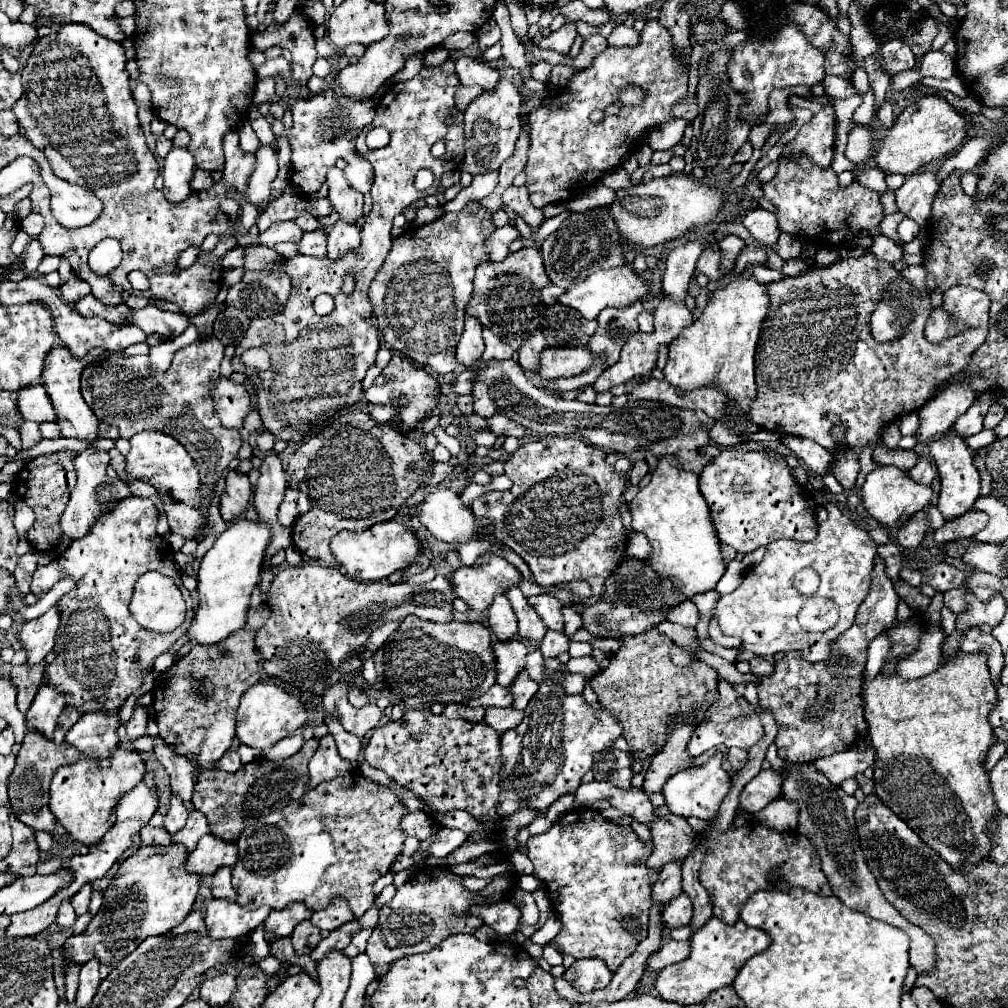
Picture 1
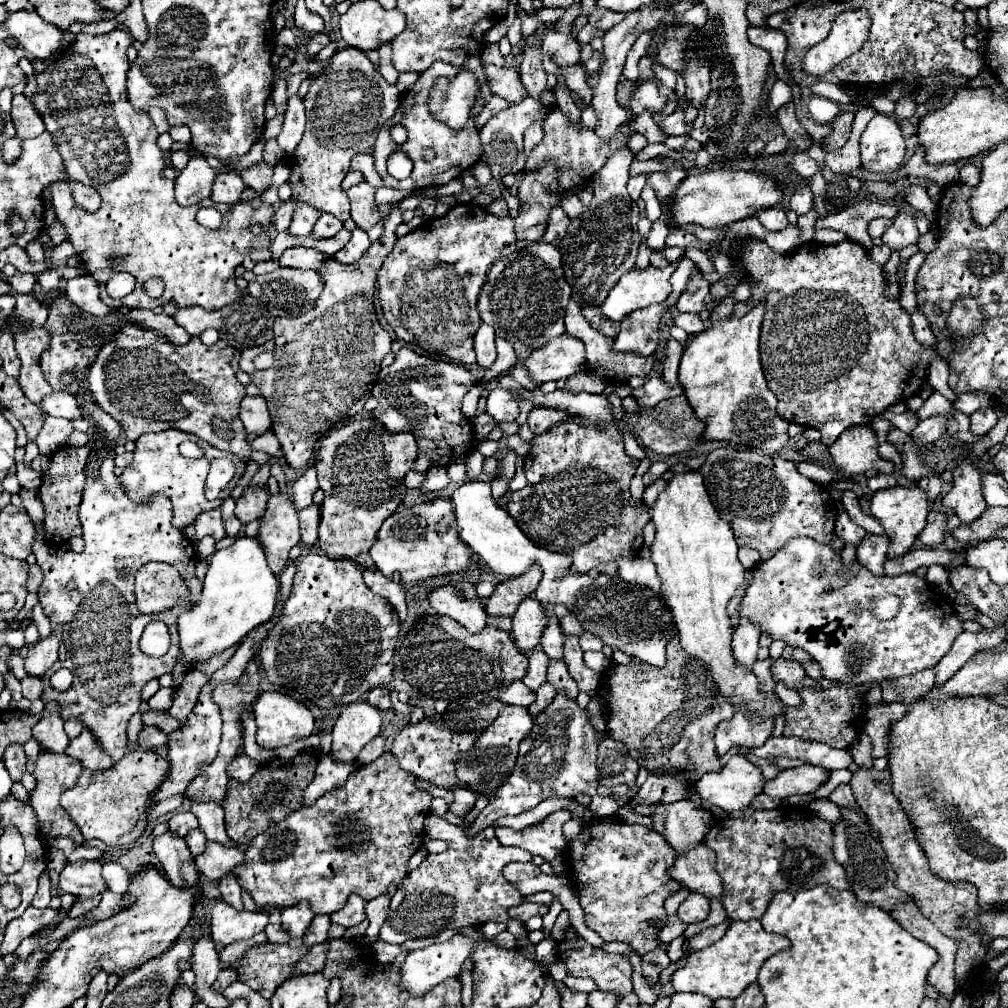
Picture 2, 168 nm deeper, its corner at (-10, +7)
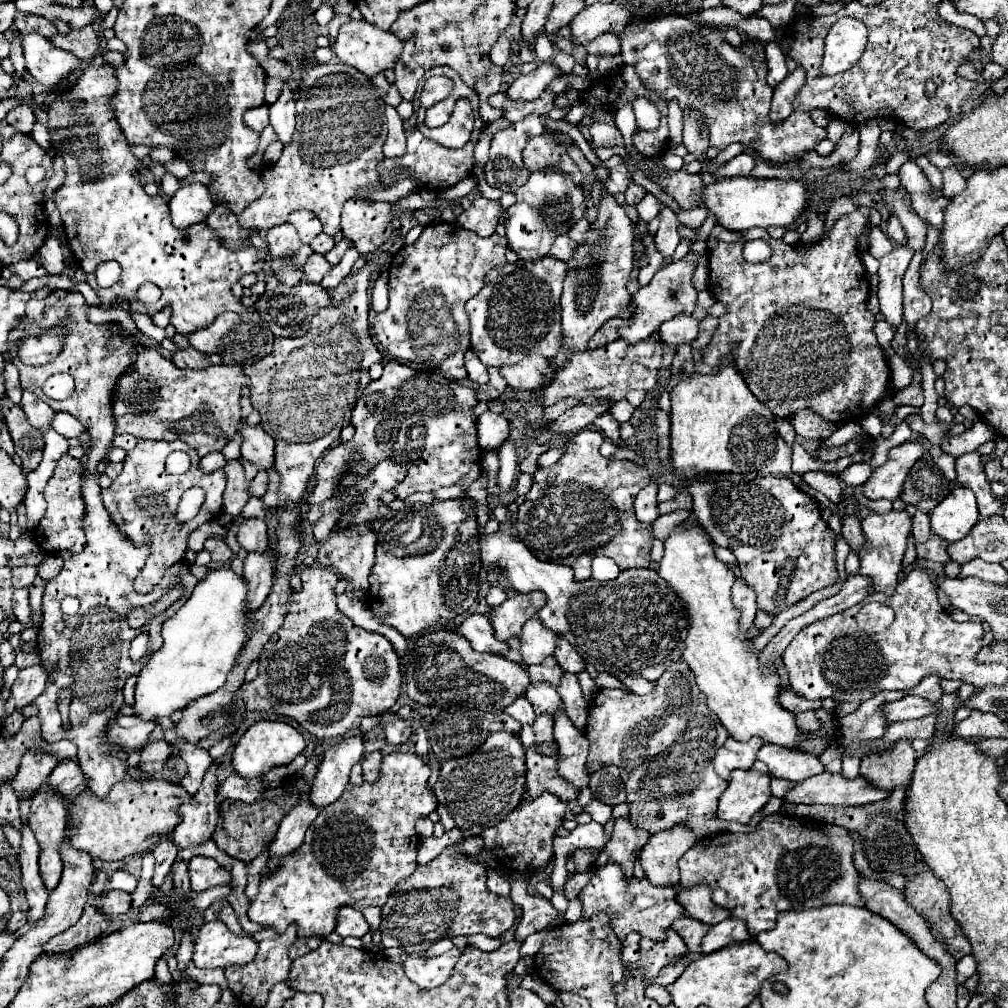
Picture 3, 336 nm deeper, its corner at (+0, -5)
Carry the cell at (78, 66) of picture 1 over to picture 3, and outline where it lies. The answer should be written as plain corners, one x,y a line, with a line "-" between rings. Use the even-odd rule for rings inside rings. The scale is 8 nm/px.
99,54
85,68
75,86
57,92
59,100
49,104
51,150
57,150
59,156
63,154
67,170
65,184
55,192
55,204
61,212
75,262
87,274
87,284
101,294
103,308
111,308
117,298
127,296
133,310
141,308
135,294
139,286
145,282
157,284
163,292
161,300
151,308
141,308
141,312
155,314
163,308
171,308
171,324
183,336
207,328
223,312
245,312
247,308
241,300
231,294
231,286
239,282
243,274
263,272
263,252
255,246
233,252
219,244
207,224
193,224
185,230
177,230
171,224
165,196
149,196
135,178
139,160
131,154
109,110
109,96
113,96
115,88
115,70
103,64
-
107,260
121,264
121,278
111,288
103,290
93,274
97,266

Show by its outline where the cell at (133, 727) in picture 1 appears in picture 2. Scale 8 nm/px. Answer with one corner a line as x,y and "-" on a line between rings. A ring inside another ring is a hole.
143,726
143,730
139,732
139,746
143,750
159,748
165,744
167,744
167,736
157,726

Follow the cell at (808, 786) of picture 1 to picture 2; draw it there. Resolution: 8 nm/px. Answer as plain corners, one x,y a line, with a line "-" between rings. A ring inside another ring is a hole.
841,806
841,820
833,824
833,854
835,854
835,860
845,868
847,880
851,884
851,892
859,900
863,900
865,904
879,906
881,910
889,912
909,934
913,934
915,938
927,942
929,946
933,946
937,950
939,960
931,966
927,980
929,980
929,984
935,986
937,992
941,992
943,996
947,996
951,1000
953,994
955,994
955,972
953,972
953,960
955,960
955,950
957,950
955,940
943,936
933,926
933,922
929,922
919,912
915,902
907,894
903,894
903,892
899,892
895,888
895,884
893,884
895,872
893,870
885,870
885,860
883,860
885,852
879,846
879,842
871,836
869,824
865,822
865,818
857,810

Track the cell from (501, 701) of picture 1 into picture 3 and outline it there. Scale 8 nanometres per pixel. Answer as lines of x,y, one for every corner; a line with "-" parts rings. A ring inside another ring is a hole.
517,698
511,706
507,706
505,708
505,712
509,714
509,716
513,716
515,720
519,720
521,724
533,724
533,720
535,720
535,714
533,714
533,706
529,704
529,700
527,698

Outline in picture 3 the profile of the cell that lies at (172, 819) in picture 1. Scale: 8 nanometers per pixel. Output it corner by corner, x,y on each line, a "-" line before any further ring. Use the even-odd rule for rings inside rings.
161,840
155,850
153,850
153,856
155,856
155,874
153,874
153,886
159,886
163,882
163,878
169,874
169,868
171,864
175,862
175,856
177,856
177,846
171,842
171,840

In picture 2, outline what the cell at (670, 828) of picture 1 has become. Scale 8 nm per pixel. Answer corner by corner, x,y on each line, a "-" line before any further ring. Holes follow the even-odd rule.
705,842
685,850
667,870
667,874
689,890
707,898
721,898
723,894
719,874
715,872
715,852

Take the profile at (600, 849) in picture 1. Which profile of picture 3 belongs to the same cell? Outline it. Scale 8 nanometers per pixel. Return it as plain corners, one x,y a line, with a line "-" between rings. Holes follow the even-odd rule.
607,864
605,868
599,868
589,884
583,888
579,898
585,918
593,916
593,912
605,912
611,916
611,928
615,930
619,940
625,940
629,932
639,932
641,936
649,936
651,940
661,942
667,938
665,932
671,928
671,924
677,918
685,916
685,908
677,902
675,886
653,886
647,878
633,878
631,882
627,882
617,864

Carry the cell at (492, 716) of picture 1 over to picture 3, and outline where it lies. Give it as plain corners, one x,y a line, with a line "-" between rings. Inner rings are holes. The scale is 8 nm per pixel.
493,732
485,744
463,758
441,764
439,780
431,788
437,802
447,808
465,838
479,836
485,828
505,820
525,794
525,748
509,732

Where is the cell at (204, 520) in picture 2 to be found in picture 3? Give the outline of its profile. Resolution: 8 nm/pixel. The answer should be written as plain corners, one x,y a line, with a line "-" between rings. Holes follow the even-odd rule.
209,538
209,540
205,542
205,550
211,552
213,562
215,562
215,560
227,562
227,560
233,558
233,552
229,550
229,546
227,546
225,542
221,542
221,540
215,540
215,538

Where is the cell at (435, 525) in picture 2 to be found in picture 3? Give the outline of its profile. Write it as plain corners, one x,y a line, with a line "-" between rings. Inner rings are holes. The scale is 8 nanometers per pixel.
461,498
447,500
447,502
427,502
427,504
413,504
411,512
403,516
395,516
383,526
377,540
377,562
371,570
369,582
369,598
373,616
395,630
399,630
405,638
419,636
429,626
445,626
453,622
455,616
465,614
473,602
477,600
479,592
479,574
481,574
481,552
479,552
479,526
477,514
473,510
461,508

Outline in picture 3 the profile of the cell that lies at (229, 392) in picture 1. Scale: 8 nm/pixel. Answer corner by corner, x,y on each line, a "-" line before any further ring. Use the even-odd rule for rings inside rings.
241,424
243,432
243,446
241,446
241,456
255,464
259,470
269,470
273,468
275,462
275,440
265,434
261,426
249,426

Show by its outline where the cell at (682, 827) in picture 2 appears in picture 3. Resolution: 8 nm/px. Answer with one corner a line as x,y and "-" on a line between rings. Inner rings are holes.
685,826
673,830
657,832
649,838
641,852
641,866
645,876
655,886
675,886
679,884
677,860
697,842
697,836

